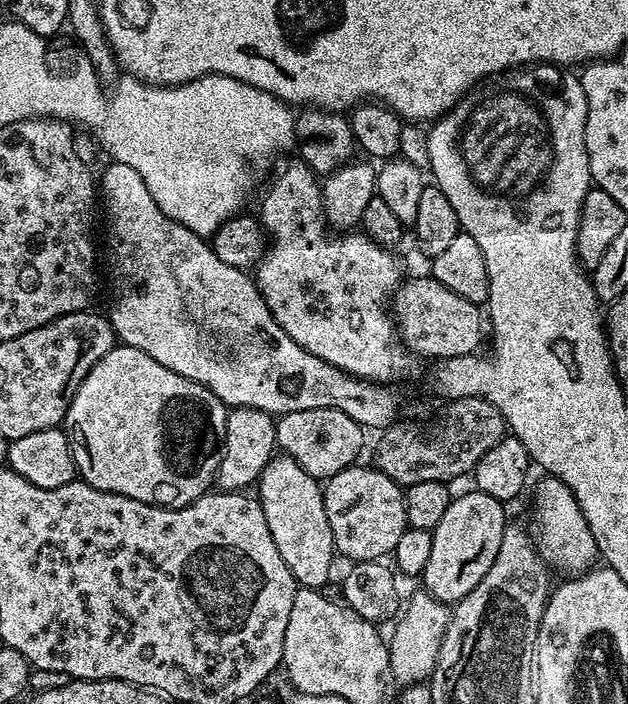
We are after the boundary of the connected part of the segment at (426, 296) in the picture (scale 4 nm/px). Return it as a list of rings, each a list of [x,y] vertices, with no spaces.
[[[430,274],[416,276],[413,280],[405,279],[394,293],[395,300],[394,320],[399,335],[417,357],[433,356],[436,362],[443,362],[459,356],[471,356],[479,349],[476,347],[480,339],[483,336],[485,339],[486,320],[481,305],[462,298],[462,294],[454,294],[454,290],[446,290],[446,286]]]

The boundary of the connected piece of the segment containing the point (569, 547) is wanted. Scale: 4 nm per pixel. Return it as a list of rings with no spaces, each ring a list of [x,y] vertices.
[[[545,475],[543,479],[536,484],[536,505],[532,508],[532,520],[536,523],[536,532],[534,528],[536,549],[549,569],[556,571],[557,568],[560,572],[569,572],[569,577],[578,577],[597,563],[598,553],[594,534],[590,534],[590,526],[586,526],[586,518],[582,515],[582,506],[578,506],[578,498],[574,498],[570,486],[566,486],[566,482],[562,482],[557,476]]]

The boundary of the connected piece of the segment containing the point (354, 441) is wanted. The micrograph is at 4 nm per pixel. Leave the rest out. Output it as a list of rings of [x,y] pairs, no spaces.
[[[319,408],[318,410],[294,410],[283,413],[276,420],[276,446],[281,453],[293,456],[300,463],[302,470],[310,474],[315,480],[327,482],[331,476],[342,470],[353,467],[364,448],[365,429],[361,428],[350,414],[342,414],[342,410],[333,408]]]

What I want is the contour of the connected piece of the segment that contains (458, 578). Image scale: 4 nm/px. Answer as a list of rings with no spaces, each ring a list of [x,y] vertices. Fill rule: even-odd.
[[[475,490],[464,492],[461,496],[460,493],[453,495],[450,506],[446,506],[446,514],[442,514],[442,522],[438,522],[438,526],[431,531],[432,546],[422,577],[423,591],[430,593],[435,600],[452,606],[466,598],[466,594],[470,594],[470,590],[474,590],[474,586],[478,586],[478,582],[486,578],[486,570],[490,570],[490,566],[494,566],[494,558],[498,558],[498,546],[502,546],[506,527],[504,508],[505,505],[498,498],[490,498],[490,494]]]

